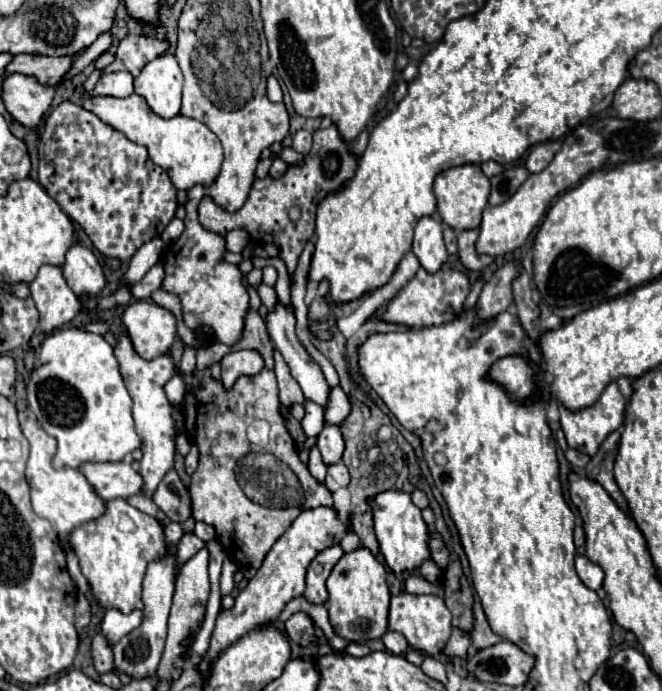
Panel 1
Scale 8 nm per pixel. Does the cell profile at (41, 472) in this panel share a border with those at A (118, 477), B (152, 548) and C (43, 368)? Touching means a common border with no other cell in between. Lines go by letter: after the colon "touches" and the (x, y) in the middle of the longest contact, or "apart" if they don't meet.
A: touches (90, 485)
B: touches (88, 521)
C: touches (52, 437)

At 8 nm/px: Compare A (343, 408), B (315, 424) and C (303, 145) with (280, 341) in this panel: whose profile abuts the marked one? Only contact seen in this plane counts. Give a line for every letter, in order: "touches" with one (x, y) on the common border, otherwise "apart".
A: touches (328, 398)
B: touches (315, 403)
C: apart

